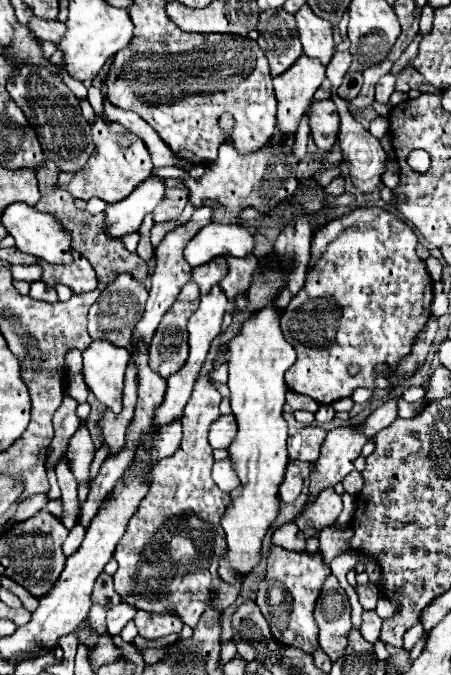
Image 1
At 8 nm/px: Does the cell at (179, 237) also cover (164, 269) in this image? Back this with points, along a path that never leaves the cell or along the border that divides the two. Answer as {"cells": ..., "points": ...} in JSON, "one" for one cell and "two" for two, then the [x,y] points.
{"cells":"one","points":[[165,269]]}

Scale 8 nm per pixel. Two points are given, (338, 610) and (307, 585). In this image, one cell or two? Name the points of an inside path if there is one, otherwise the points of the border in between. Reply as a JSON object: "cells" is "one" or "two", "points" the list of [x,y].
{"cells":"two","points":[[319,647],[318,626],[315,622],[313,612],[321,588],[323,587],[323,584],[325,583],[327,576],[329,576],[329,574],[331,573]]}

